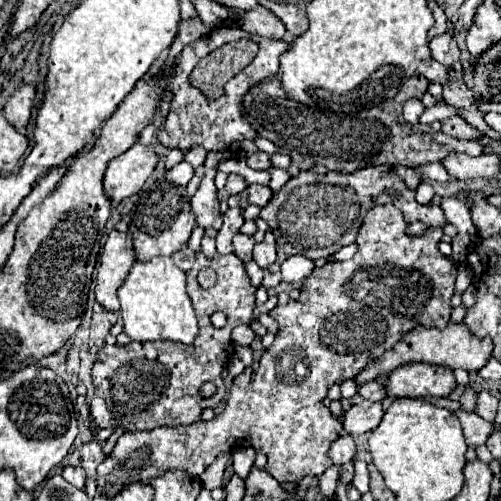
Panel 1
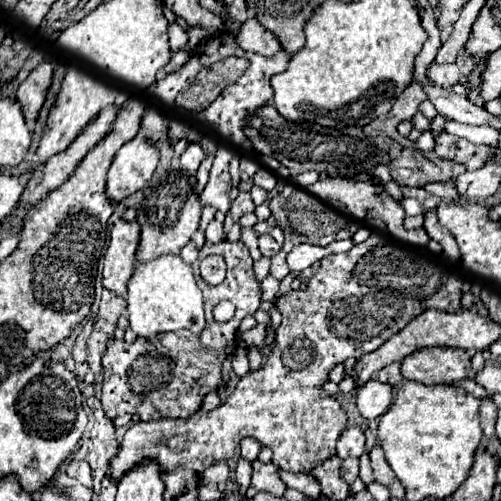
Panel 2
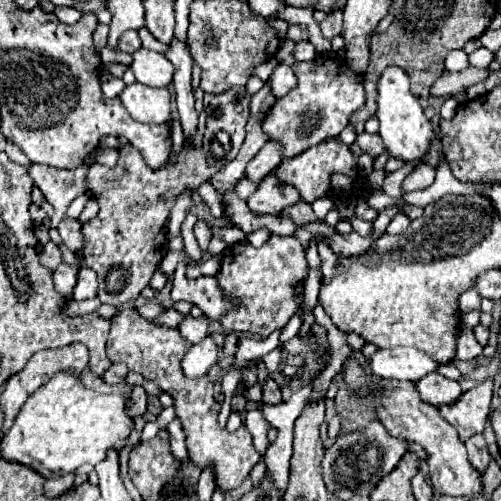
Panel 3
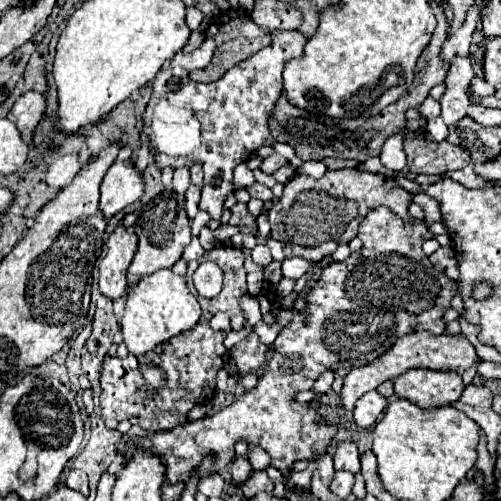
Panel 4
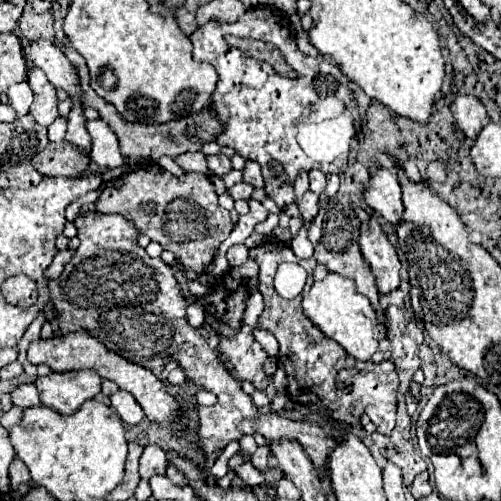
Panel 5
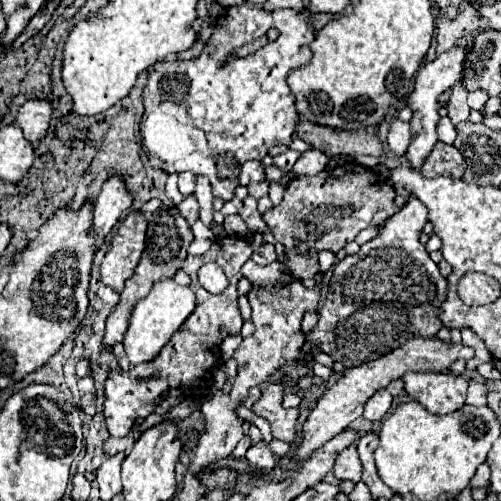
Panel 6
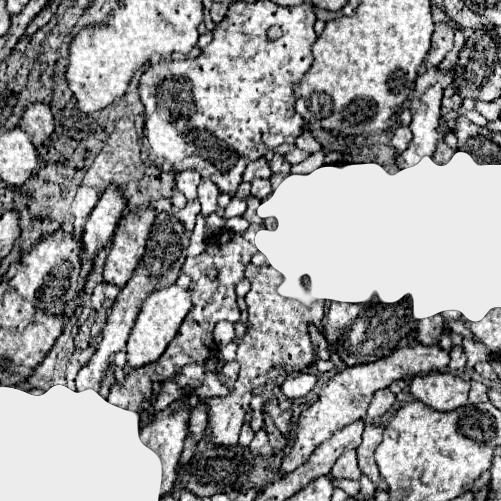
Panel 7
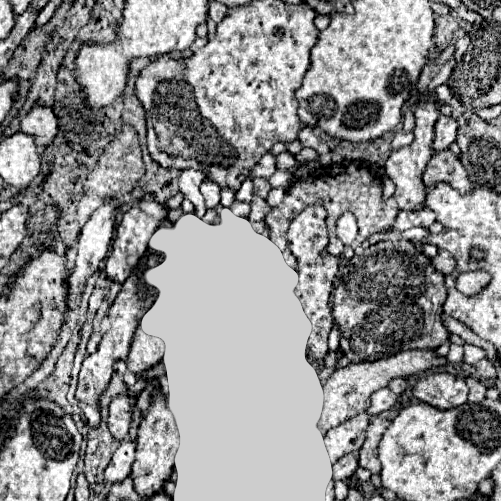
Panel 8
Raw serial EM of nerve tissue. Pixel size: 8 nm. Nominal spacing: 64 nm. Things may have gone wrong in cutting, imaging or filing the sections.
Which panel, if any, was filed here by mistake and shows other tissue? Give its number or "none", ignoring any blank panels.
3

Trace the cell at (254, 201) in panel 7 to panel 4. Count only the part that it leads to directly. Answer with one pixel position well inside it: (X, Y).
(239, 216)

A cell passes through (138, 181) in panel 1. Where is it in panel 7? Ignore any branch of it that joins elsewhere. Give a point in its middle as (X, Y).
(103, 219)

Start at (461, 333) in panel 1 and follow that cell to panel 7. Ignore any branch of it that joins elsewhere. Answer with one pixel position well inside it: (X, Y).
(345, 400)

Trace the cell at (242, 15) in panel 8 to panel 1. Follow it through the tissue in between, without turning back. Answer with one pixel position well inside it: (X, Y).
(220, 125)

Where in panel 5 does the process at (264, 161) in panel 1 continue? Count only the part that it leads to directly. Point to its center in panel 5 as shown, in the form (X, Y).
(219, 165)

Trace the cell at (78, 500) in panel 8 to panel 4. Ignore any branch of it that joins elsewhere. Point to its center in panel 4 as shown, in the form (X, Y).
(77, 481)

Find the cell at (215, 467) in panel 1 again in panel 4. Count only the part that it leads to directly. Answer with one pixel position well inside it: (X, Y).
(213, 486)

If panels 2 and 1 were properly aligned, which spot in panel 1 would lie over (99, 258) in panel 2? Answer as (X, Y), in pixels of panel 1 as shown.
(94, 267)

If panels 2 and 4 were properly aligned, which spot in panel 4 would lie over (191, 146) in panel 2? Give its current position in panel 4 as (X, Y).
(179, 166)

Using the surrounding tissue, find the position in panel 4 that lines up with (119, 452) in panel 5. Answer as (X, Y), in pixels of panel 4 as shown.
(381, 452)

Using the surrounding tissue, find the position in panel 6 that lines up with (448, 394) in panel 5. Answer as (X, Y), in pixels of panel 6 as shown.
(52, 394)

